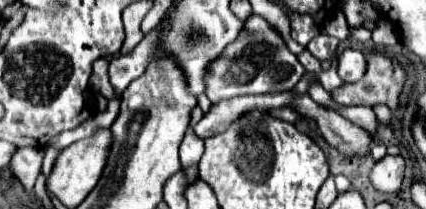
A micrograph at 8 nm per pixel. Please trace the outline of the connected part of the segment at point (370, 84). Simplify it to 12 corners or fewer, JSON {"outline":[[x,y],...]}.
{"outline":[[370,54],[366,76],[332,98],[344,106],[398,106],[404,70]]}

